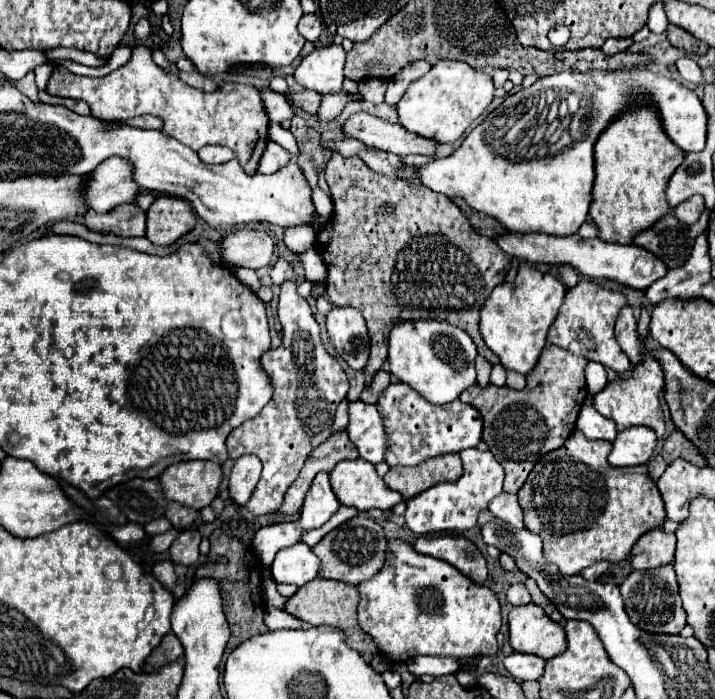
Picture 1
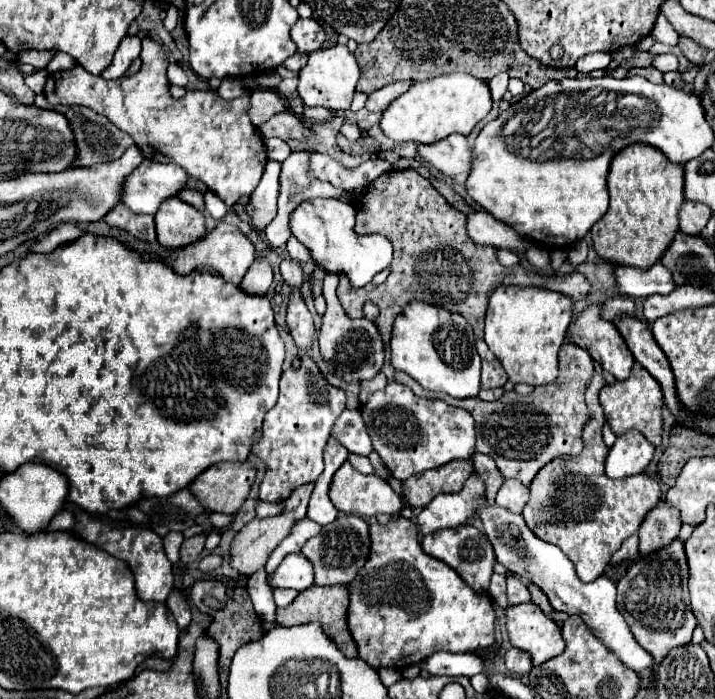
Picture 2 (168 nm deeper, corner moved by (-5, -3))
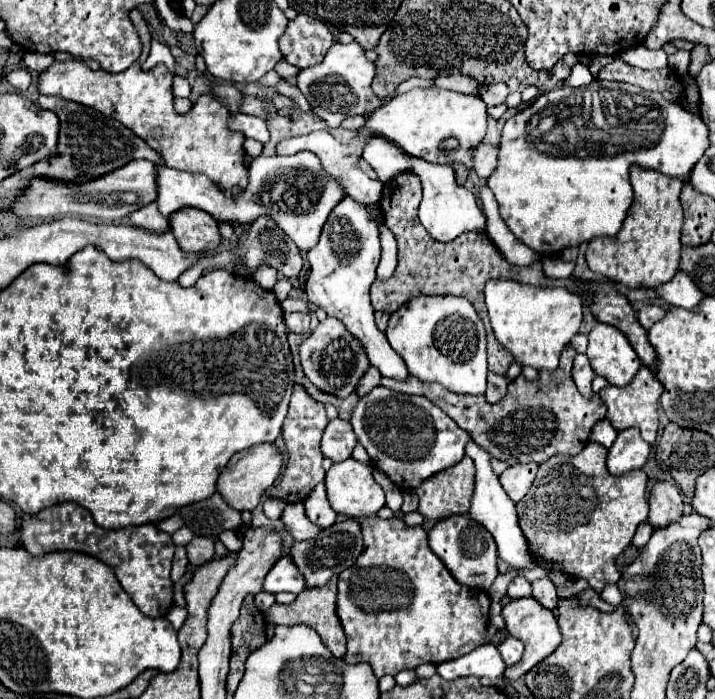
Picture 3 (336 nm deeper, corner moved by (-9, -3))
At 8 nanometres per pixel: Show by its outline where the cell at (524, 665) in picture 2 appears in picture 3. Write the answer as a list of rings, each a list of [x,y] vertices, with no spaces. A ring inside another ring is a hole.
[[[507,637],[503,643],[497,645],[497,649],[499,649],[505,665],[515,665],[523,655],[523,643],[515,637]]]

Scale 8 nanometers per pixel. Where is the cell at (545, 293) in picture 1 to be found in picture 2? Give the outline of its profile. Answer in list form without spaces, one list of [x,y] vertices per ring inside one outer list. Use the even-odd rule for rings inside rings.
[[[499,287],[489,297],[485,343],[501,361],[511,383],[547,385],[557,379],[557,353],[571,323],[571,299],[541,287]]]

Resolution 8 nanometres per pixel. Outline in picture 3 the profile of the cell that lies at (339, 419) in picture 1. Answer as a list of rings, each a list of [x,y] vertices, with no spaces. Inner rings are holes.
[[[319,483],[303,503],[305,503],[305,515],[311,523],[321,525],[321,527],[331,527],[337,521],[337,513],[331,509],[327,501],[323,483]]]

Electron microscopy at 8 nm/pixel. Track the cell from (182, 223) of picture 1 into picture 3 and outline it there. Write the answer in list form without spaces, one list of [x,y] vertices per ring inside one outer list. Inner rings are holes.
[[[181,209],[169,217],[179,247],[189,253],[211,253],[221,243],[219,223],[199,209]]]

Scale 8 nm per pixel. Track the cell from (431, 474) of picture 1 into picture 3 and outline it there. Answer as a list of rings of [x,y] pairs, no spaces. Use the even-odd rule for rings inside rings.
[[[465,455],[455,467],[427,479],[415,493],[419,497],[419,513],[431,519],[447,515],[463,515],[471,507],[475,489],[475,467]]]

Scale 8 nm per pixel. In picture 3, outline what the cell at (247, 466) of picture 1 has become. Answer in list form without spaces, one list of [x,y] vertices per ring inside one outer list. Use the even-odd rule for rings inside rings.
[[[287,503],[281,521],[287,527],[287,533],[295,539],[295,541],[305,541],[305,539],[313,539],[315,535],[321,533],[321,527],[307,521],[303,503]]]

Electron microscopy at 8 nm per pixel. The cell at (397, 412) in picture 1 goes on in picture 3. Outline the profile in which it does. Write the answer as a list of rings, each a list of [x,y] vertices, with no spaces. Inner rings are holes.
[[[375,387],[359,399],[351,415],[351,427],[357,441],[367,449],[371,465],[381,469],[401,491],[413,491],[435,473],[457,465],[469,439],[467,431],[427,397],[403,395],[383,387]]]

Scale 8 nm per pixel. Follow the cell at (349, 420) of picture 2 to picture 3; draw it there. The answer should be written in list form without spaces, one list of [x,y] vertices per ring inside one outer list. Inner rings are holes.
[[[333,419],[321,439],[321,455],[331,459],[333,463],[337,461],[345,461],[351,457],[353,447],[357,445],[355,433],[349,425],[349,421],[341,421],[341,419]]]

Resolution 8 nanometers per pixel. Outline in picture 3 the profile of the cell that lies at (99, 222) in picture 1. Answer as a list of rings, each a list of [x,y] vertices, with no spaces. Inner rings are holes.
[[[157,203],[145,205],[143,209],[135,211],[129,215],[129,223],[135,227],[141,227],[145,231],[153,231],[153,233],[165,233],[169,231],[169,221],[159,213]]]

